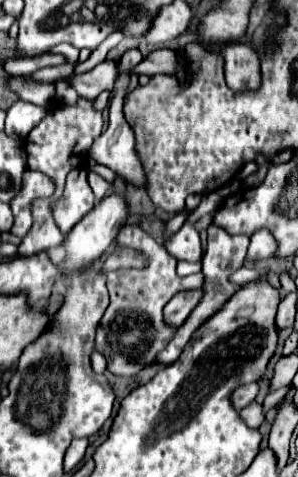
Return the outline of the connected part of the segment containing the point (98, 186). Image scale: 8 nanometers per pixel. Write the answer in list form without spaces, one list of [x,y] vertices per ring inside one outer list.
[[[89,171],[89,185],[91,185],[95,197],[99,197],[99,199],[111,193],[111,185],[109,185],[101,175],[97,175],[97,173],[93,173],[93,171]]]

